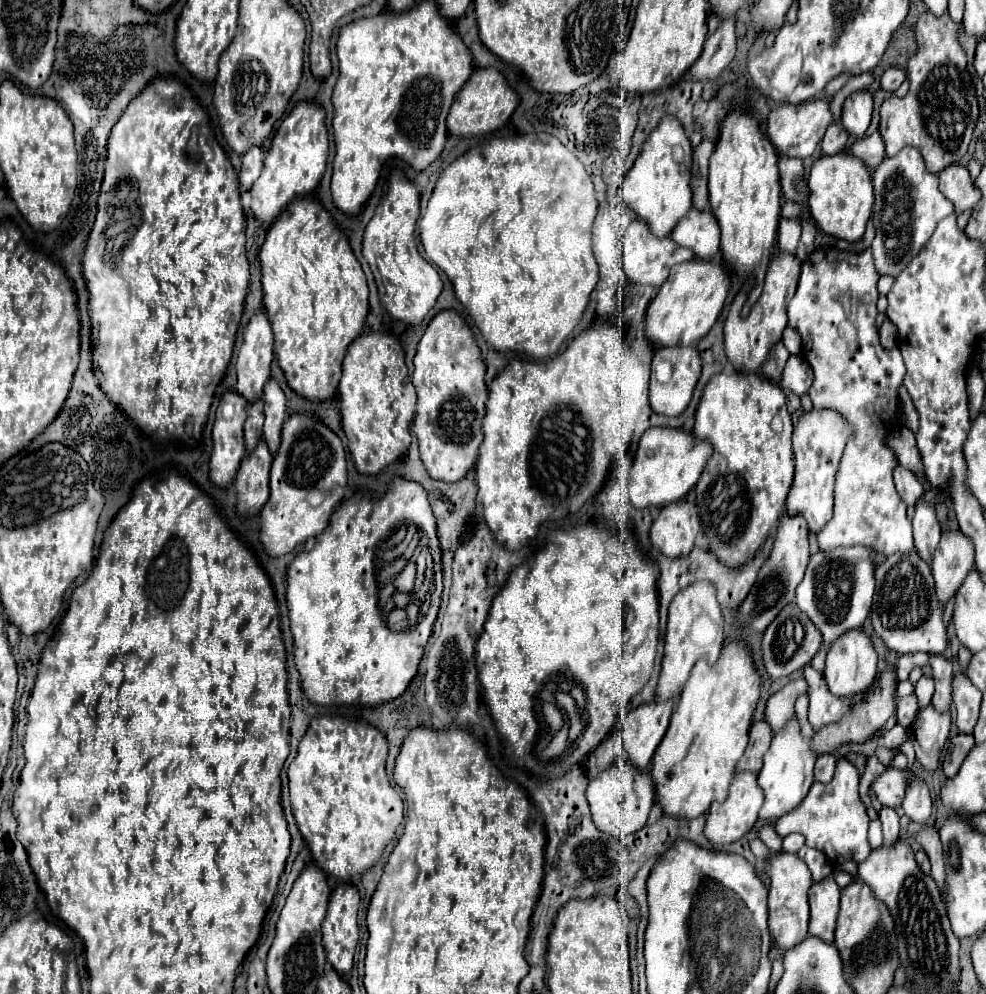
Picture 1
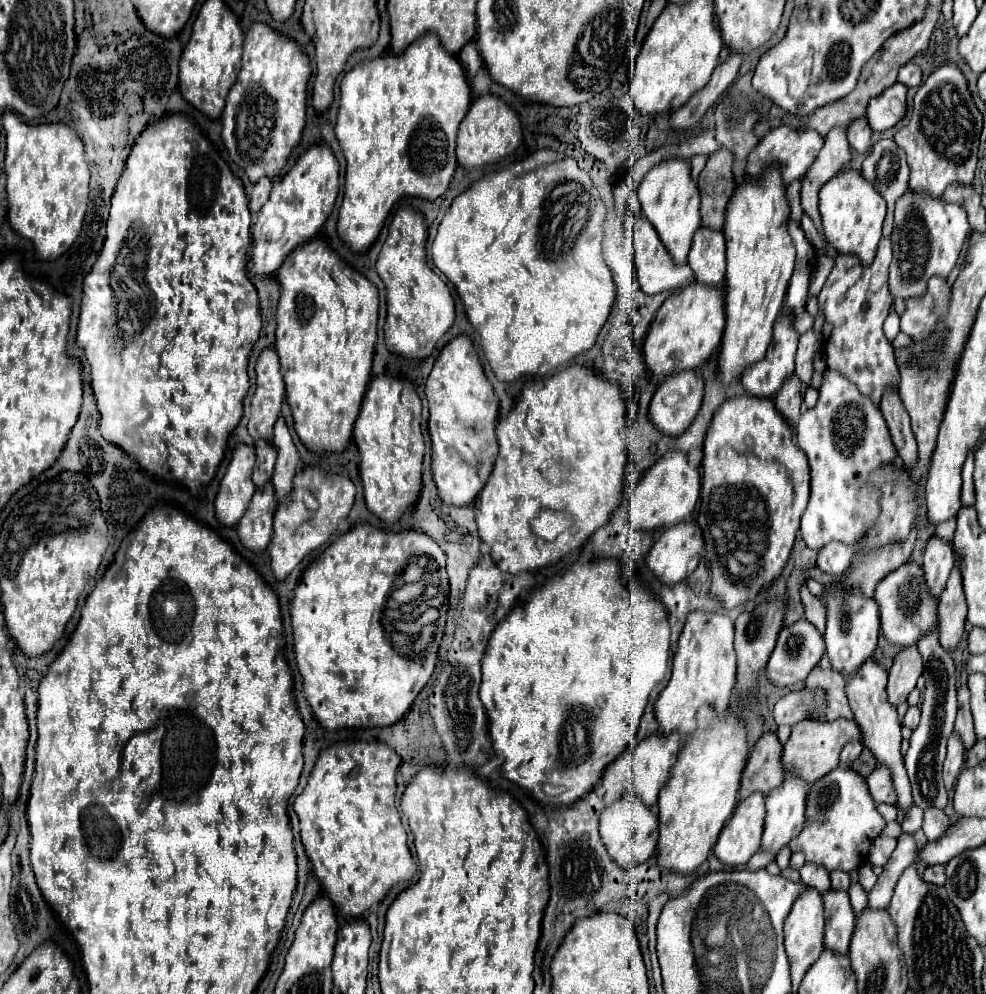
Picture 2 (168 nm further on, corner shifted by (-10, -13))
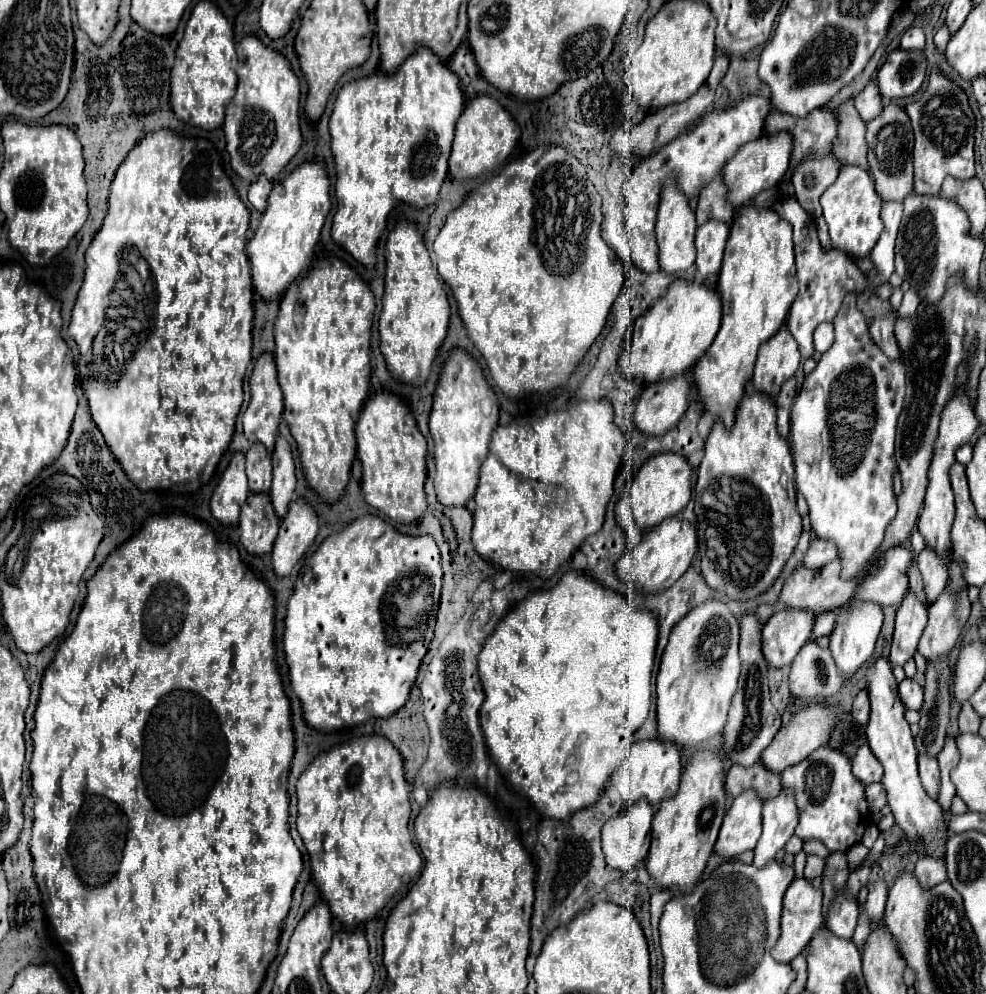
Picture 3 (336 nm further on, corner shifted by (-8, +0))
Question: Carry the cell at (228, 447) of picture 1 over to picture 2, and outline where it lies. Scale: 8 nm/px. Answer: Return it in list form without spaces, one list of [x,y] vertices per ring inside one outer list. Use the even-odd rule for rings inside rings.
[[[244,443],[232,453],[232,461],[216,495],[216,519],[226,527],[236,527],[256,491],[252,483],[254,461],[256,455],[252,447],[246,447]]]

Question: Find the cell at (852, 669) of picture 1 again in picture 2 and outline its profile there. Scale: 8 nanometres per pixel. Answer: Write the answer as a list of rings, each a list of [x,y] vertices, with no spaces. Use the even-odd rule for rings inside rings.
[[[868,659],[856,673],[850,675],[848,685],[846,685],[846,693],[848,693],[848,699],[850,699],[852,711],[854,711],[854,719],[860,725],[866,747],[872,751],[876,761],[880,765],[888,767],[890,773],[892,773],[892,781],[894,781],[894,787],[896,787],[896,807],[902,809],[902,813],[908,813],[908,809],[914,803],[912,803],[910,779],[908,779],[906,767],[904,767],[904,755],[900,751],[902,725],[898,723],[896,707],[892,703],[888,703],[886,681],[888,681],[888,673],[874,659]]]

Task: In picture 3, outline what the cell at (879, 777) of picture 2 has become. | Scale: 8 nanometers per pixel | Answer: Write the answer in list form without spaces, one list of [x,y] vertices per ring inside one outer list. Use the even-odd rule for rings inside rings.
[[[862,746],[856,756],[852,758],[852,772],[854,776],[864,782],[864,784],[872,784],[872,782],[880,782],[882,780],[882,764],[874,758],[872,750],[868,746]]]

